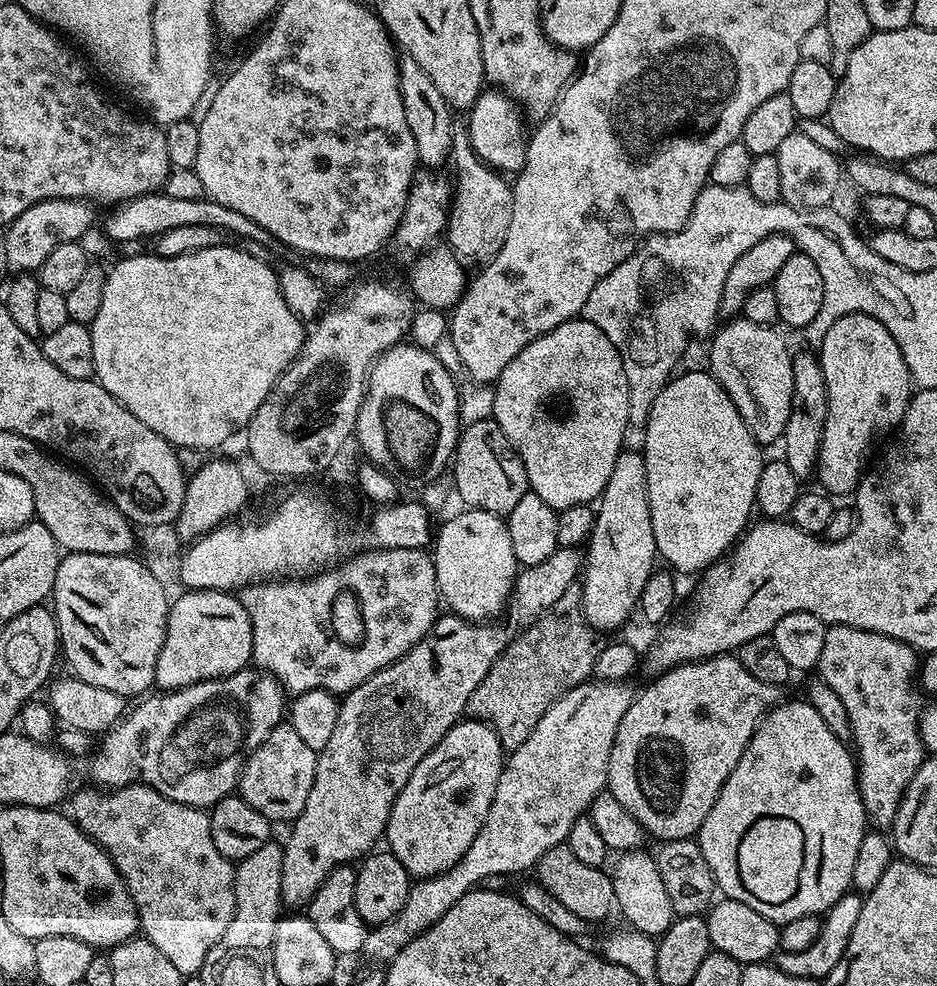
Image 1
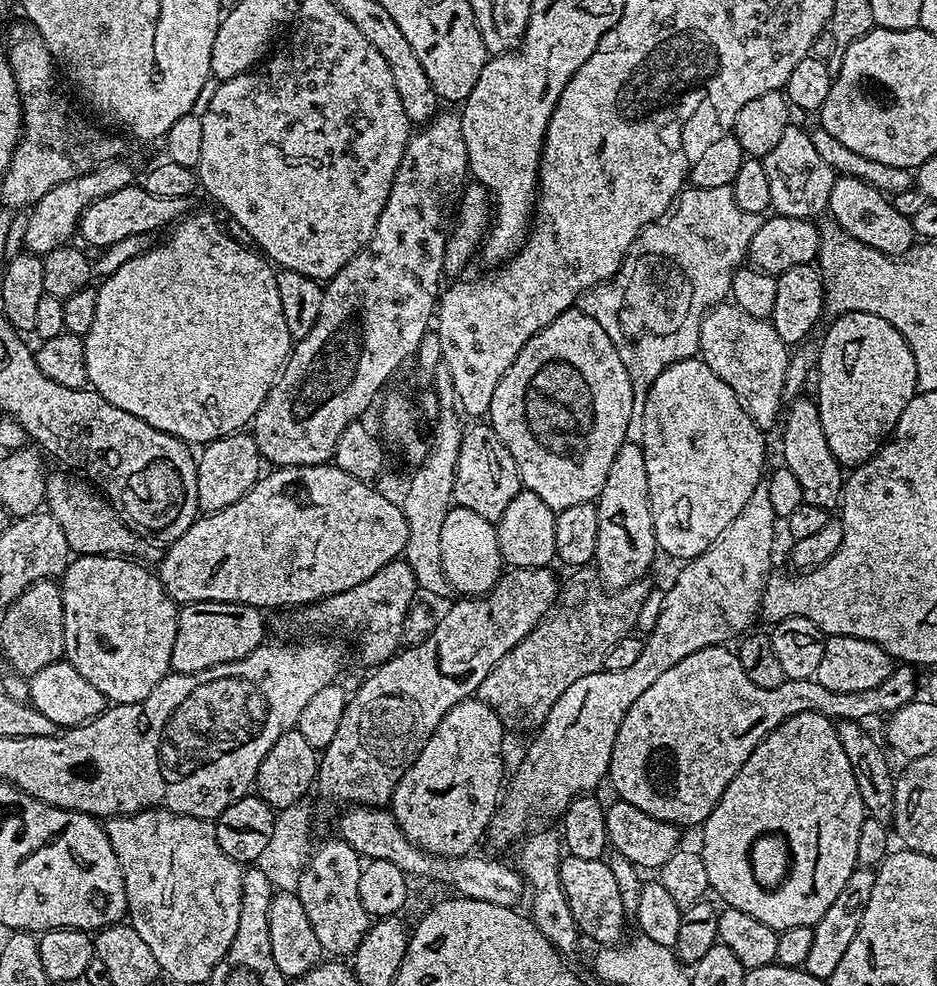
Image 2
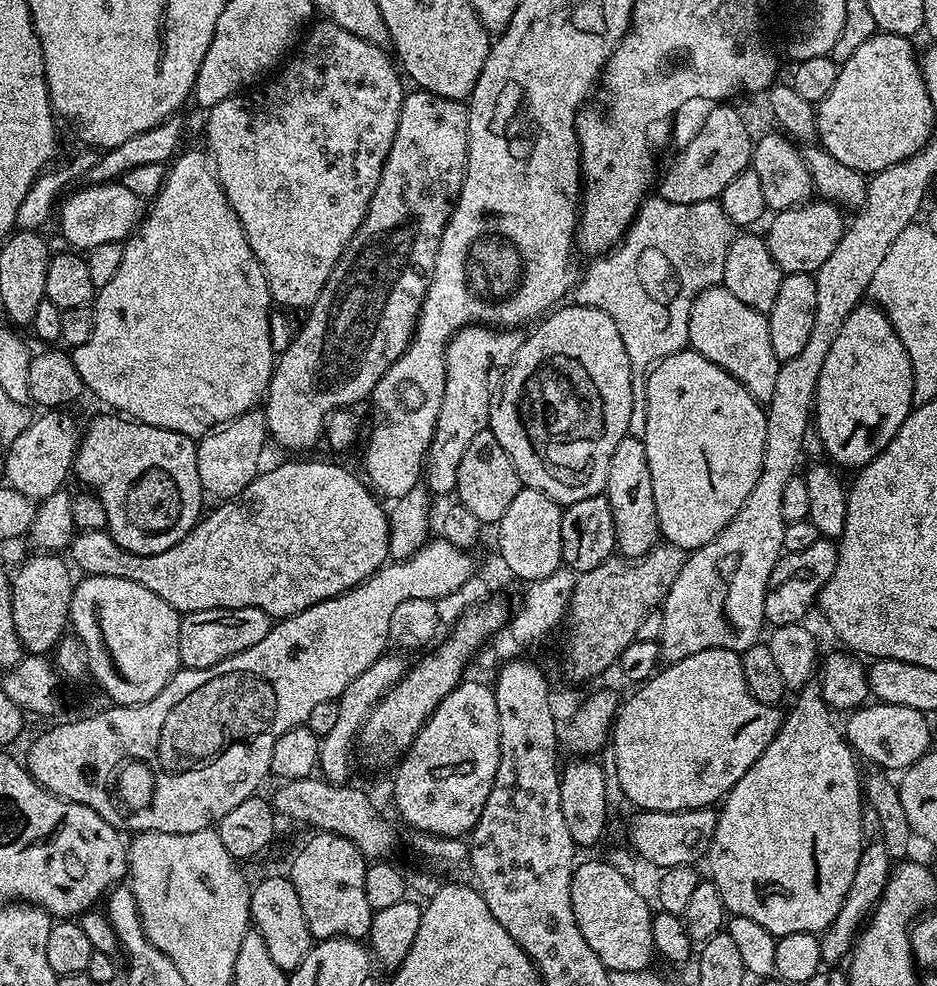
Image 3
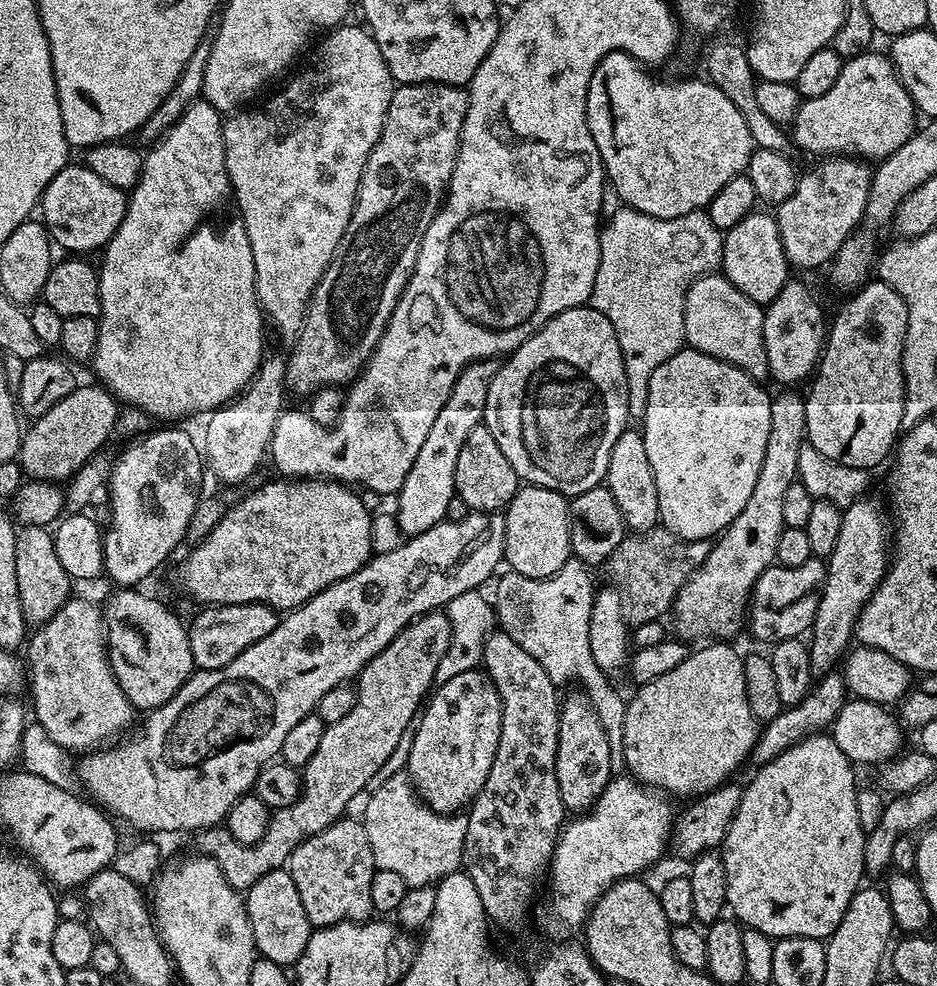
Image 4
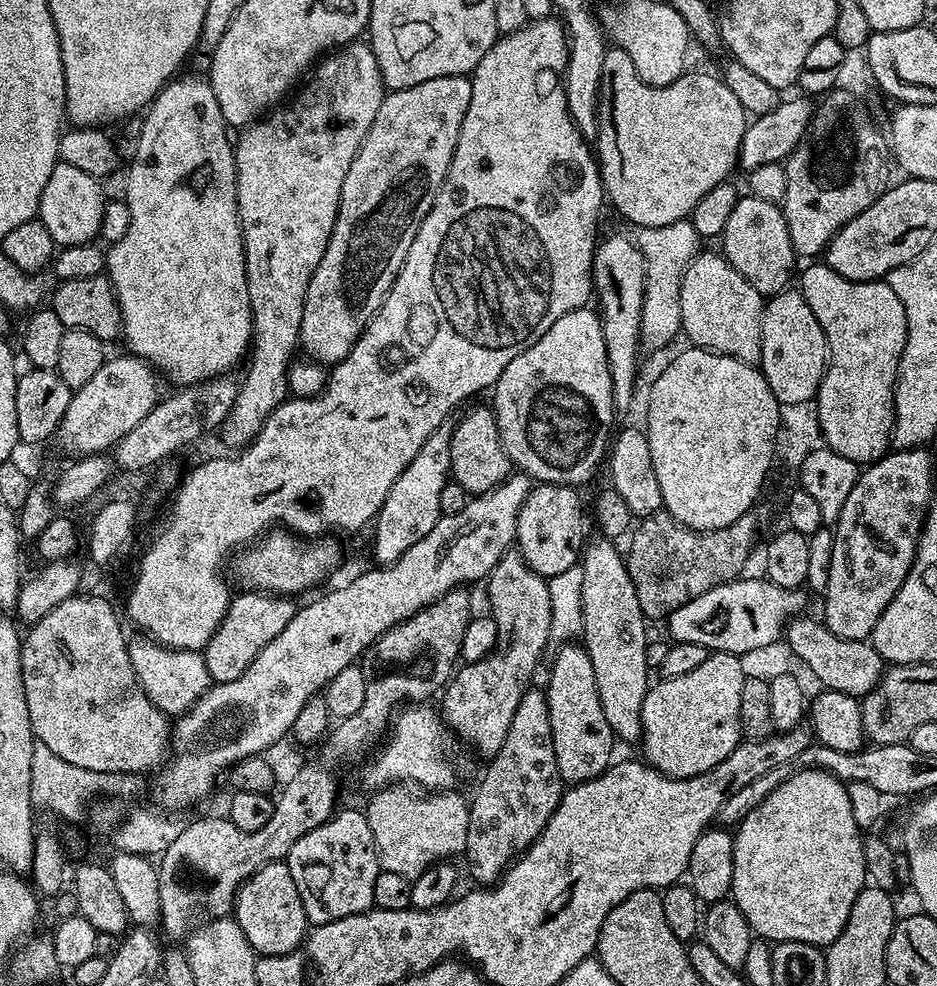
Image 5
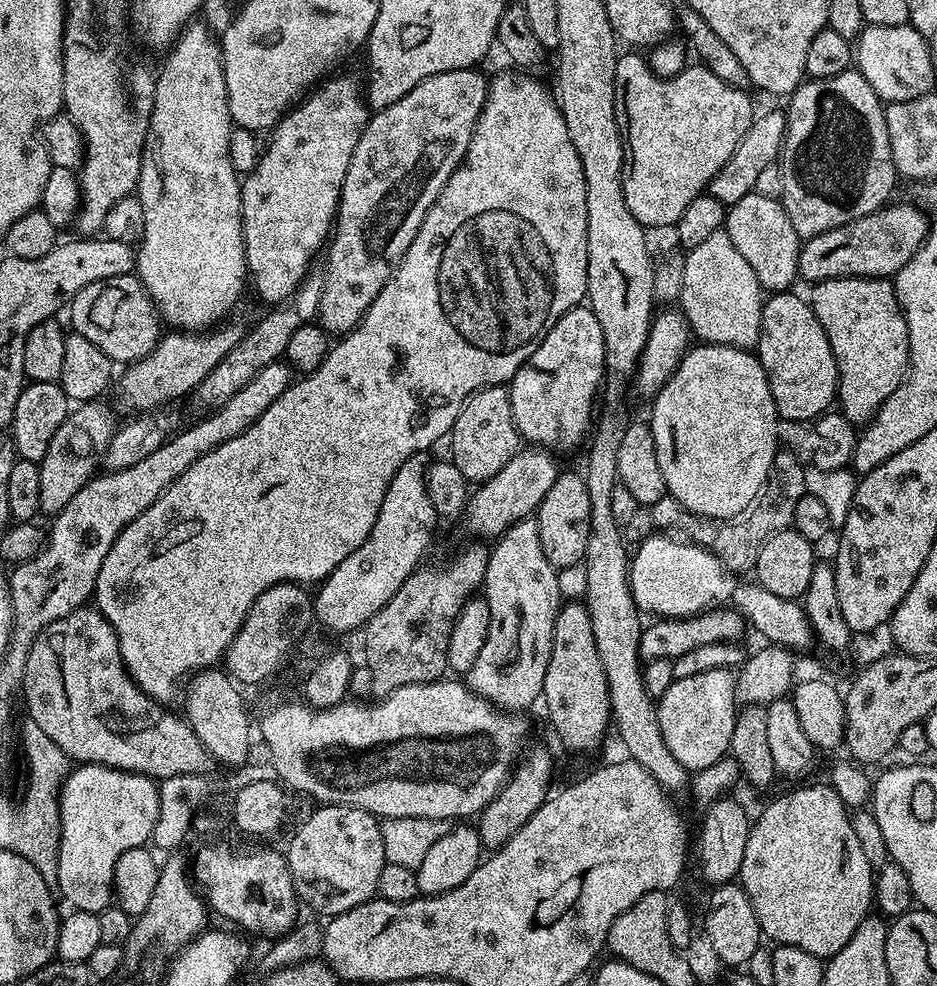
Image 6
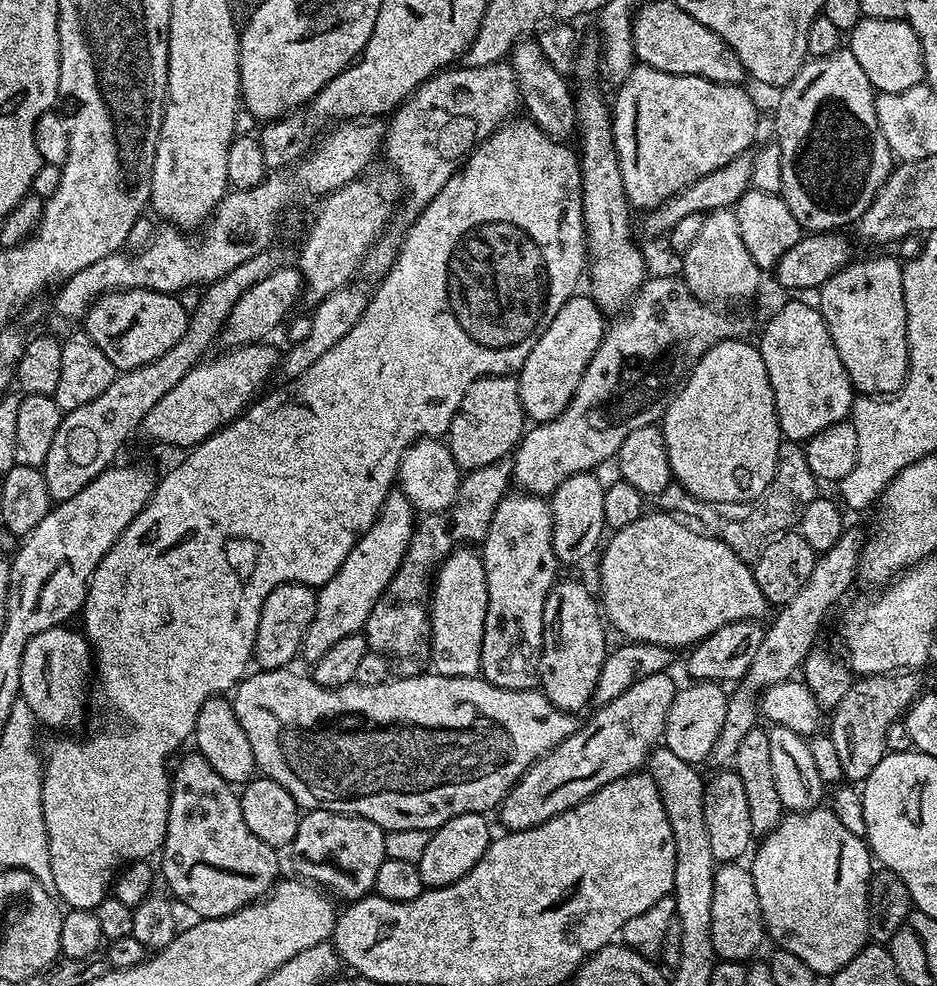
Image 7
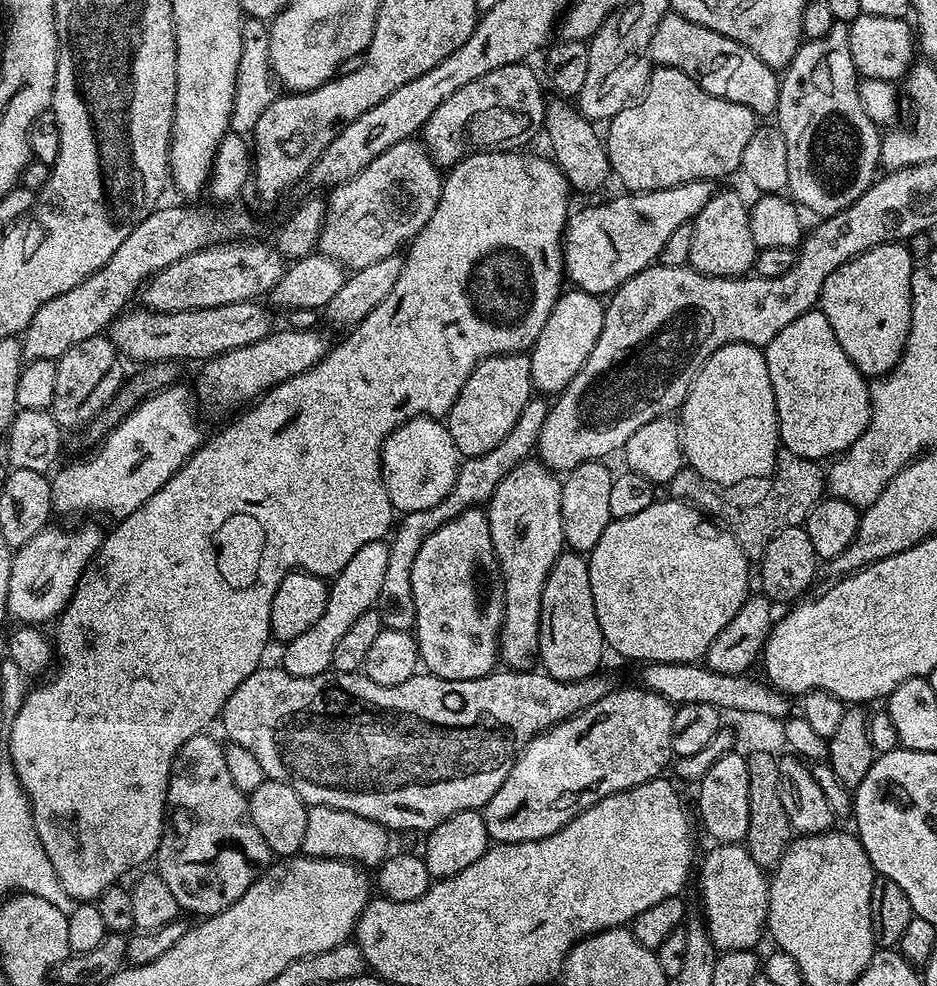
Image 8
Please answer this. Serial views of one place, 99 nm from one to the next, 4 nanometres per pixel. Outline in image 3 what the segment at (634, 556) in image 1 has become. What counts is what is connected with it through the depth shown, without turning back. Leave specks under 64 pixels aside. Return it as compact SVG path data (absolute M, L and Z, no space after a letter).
M624 436L610 458L610 474L606 495L614 516L616 552L625 558L644 556L658 543L658 525L654 506L654 486L650 483L650 462L646 462L646 446L638 436Z

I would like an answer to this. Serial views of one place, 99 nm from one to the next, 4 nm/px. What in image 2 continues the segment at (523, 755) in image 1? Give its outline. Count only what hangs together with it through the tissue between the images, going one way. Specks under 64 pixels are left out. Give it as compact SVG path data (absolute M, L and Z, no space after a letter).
M762 482L756 487L754 494L750 494L746 506L742 506L742 514L738 514L738 518L734 518L734 522L730 522L730 526L726 526L726 530L722 530L722 534L718 534L714 542L710 542L705 552L687 561L681 567L684 569L677 574L676 581L666 588L662 614L658 614L658 626L654 626L654 630L647 633L642 654L638 654L638 662L634 662L634 666L629 666L626 670L601 670L586 674L586 678L578 678L578 682L574 682L574 686L570 686L570 690L566 690L566 694L562 694L562 698L554 702L550 714L533 735L537 736L525 750L516 773L513 776L511 773L507 781L506 791L492 816L492 821L488 823L487 843L492 843L496 848L511 849L529 831L528 820L534 819L535 816L563 817L564 811L576 801L576 797L591 793L596 790L592 788L605 783L614 750L614 738L618 738L618 730L622 726L622 718L626 718L626 710L630 710L630 706L638 702L640 695L661 674L666 674L670 666L678 666L682 658L690 658L690 654L706 650L715 644L727 645L732 642L728 640L735 641L751 629L748 627L760 616L766 577L773 571L772 547L776 544L776 524L778 517L774 514L774 505L770 502L770 490L767 483Z

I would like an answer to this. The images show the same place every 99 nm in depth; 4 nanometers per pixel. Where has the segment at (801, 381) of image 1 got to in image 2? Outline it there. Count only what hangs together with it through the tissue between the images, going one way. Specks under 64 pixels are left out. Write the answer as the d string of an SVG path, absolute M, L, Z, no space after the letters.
M801 394L787 405L782 416L784 433L780 436L780 452L784 455L783 467L798 478L802 485L802 498L810 506L822 506L832 510L841 503L844 494L845 469L834 458L834 450L830 450L830 442L826 442L826 430L822 430L820 407L811 395Z

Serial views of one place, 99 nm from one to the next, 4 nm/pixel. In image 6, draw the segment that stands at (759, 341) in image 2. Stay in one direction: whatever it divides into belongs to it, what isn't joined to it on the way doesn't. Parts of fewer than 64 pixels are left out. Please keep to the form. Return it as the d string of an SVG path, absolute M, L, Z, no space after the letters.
M723 230L710 234L710 238L705 238L700 245L687 249L685 256L688 257L683 257L682 260L678 308L688 321L691 335L705 344L721 344L745 350L755 349L760 343L760 323L765 297L762 295L758 277L750 267L750 262L742 258L742 253L734 247L734 242L730 242L727 232Z

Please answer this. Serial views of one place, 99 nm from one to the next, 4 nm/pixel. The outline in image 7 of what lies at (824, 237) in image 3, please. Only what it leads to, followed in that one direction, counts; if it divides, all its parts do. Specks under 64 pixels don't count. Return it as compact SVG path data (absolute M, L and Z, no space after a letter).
M842 46L837 52L829 56L818 56L809 59L798 70L798 74L794 74L794 78L783 88L779 96L780 101L776 104L776 136L774 136L774 140L782 150L782 186L780 192L784 197L786 206L790 206L790 214L794 214L794 218L800 224L801 229L807 230L809 233L835 232L847 229L847 224L848 227L855 225L856 221L862 218L862 214L866 214L870 202L874 202L878 190L884 185L886 178L891 174L894 167L892 151L890 146L886 146L886 138L882 138L882 130L878 126L877 93L873 89L870 78L866 78L862 66L858 66L858 58L854 58L852 49Z

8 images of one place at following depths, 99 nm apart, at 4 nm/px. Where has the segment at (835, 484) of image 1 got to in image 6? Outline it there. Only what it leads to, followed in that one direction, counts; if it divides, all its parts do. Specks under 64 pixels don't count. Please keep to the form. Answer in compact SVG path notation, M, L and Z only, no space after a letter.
M851 276L841 280L823 280L821 284L811 285L810 291L812 309L818 322L822 322L822 330L826 330L830 350L840 371L839 411L852 425L867 425L875 420L876 412L884 405L884 400L898 390L908 374L908 323L896 297L893 281L888 278Z

